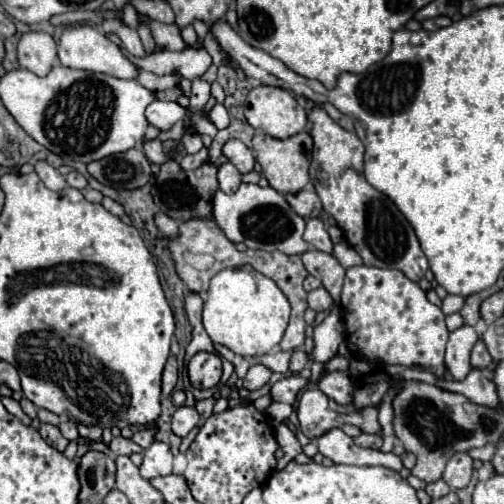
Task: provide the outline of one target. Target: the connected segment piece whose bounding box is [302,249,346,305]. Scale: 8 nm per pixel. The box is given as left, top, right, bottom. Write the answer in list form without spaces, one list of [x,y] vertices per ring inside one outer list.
[[[308,249],[306,253],[302,253],[302,261],[306,271],[314,277],[320,277],[322,285],[332,295],[334,303],[340,305],[340,291],[342,291],[342,281],[346,273],[344,267],[330,253],[316,251],[316,249]]]

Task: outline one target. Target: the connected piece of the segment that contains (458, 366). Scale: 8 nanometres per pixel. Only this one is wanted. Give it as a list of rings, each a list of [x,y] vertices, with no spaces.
[[[462,325],[460,329],[450,333],[444,365],[446,365],[446,371],[454,377],[454,381],[466,379],[468,371],[472,369],[470,367],[470,351],[476,341],[478,341],[478,335],[476,335],[474,327],[470,327],[470,325]]]

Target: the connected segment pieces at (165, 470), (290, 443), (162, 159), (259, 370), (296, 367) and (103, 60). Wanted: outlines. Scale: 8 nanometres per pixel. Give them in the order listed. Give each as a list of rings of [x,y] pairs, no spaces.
[[[154,441],[144,451],[144,463],[140,465],[140,475],[144,479],[152,479],[158,475],[170,475],[172,473],[172,453],[170,445],[162,441]]]
[[[280,423],[276,427],[276,441],[278,441],[278,445],[280,445],[280,449],[284,451],[285,455],[277,460],[275,471],[281,471],[298,453],[302,453],[302,445],[298,443],[296,435],[288,429],[286,423]]]
[[[150,139],[150,141],[142,141],[142,151],[144,155],[148,157],[150,163],[156,163],[156,165],[164,165],[166,161],[170,161],[172,157],[164,151],[162,147],[162,141],[160,139]]]
[[[254,365],[254,367],[248,371],[248,375],[244,377],[242,385],[244,385],[244,389],[248,389],[248,391],[262,389],[262,387],[270,381],[270,375],[272,375],[272,371],[268,371],[264,365]]]
[[[296,349],[292,353],[292,359],[290,359],[290,371],[292,373],[300,373],[306,365],[308,365],[308,355],[302,349]]]
[[[90,25],[66,27],[60,37],[60,43],[58,43],[58,57],[64,67],[104,73],[104,75],[112,75],[118,79],[138,79],[138,73],[140,73],[140,69],[128,57],[124,57],[124,53],[120,51],[120,47],[116,43],[112,43],[104,33],[100,33],[98,29],[94,29]]]

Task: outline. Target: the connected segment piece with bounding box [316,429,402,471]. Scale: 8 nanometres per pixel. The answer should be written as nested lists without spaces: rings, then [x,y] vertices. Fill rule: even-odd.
[[[342,429],[326,431],[316,439],[316,445],[320,453],[334,463],[342,465],[380,465],[394,471],[402,469],[402,461],[394,453],[382,453],[374,449],[362,449],[354,443],[352,437],[348,437]]]

